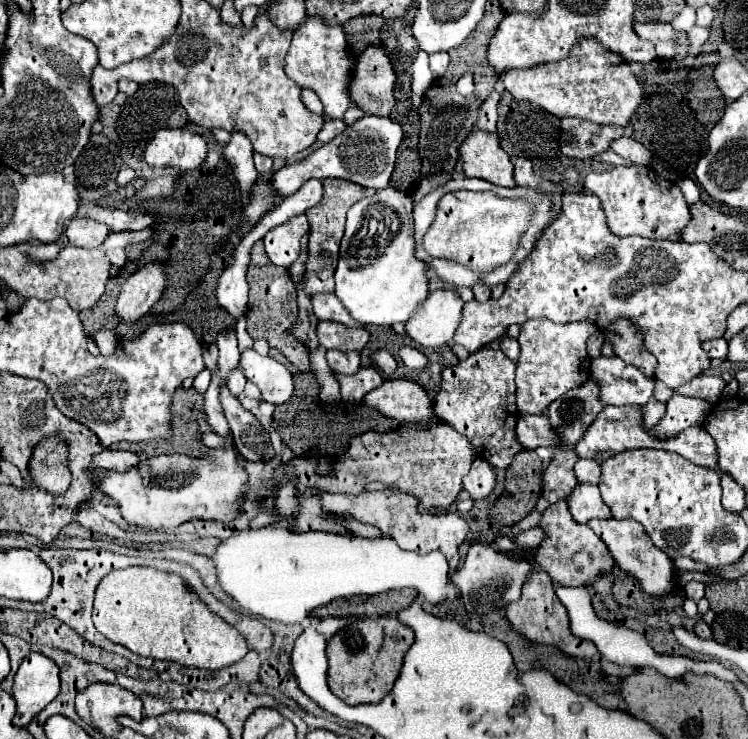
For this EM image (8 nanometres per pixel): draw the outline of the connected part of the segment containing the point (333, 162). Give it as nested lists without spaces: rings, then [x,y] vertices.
[[[364,116],[358,122],[350,124],[332,142],[316,148],[302,162],[284,166],[282,170],[274,172],[270,178],[270,186],[282,198],[292,196],[310,176],[316,176],[320,180],[342,178],[342,180],[350,180],[360,186],[370,186],[376,190],[386,188],[390,184],[390,176],[392,176],[394,162],[396,162],[396,150],[402,142],[402,136],[404,136],[404,132],[402,132],[400,124],[396,124],[394,120],[382,118],[382,116]]]

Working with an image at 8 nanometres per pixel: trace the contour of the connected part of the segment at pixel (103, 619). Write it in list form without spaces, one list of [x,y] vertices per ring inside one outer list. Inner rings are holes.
[[[132,566],[106,574],[94,596],[92,622],[110,642],[120,644],[144,658],[170,660],[190,668],[220,670],[248,652],[246,640],[236,628],[212,614],[180,580],[180,576],[154,568]]]

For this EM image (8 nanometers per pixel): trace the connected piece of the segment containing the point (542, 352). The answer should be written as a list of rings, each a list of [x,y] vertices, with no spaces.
[[[528,320],[520,326],[518,342],[522,352],[516,368],[516,406],[520,414],[546,414],[550,402],[588,380],[590,356],[586,354],[586,340],[594,332],[594,324],[586,320],[570,324]]]

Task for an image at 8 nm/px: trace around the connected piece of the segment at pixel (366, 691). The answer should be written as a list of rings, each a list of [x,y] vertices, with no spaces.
[[[358,618],[338,630],[326,648],[328,656],[328,686],[346,704],[380,702],[400,674],[402,658],[414,642],[414,632],[398,618]]]

